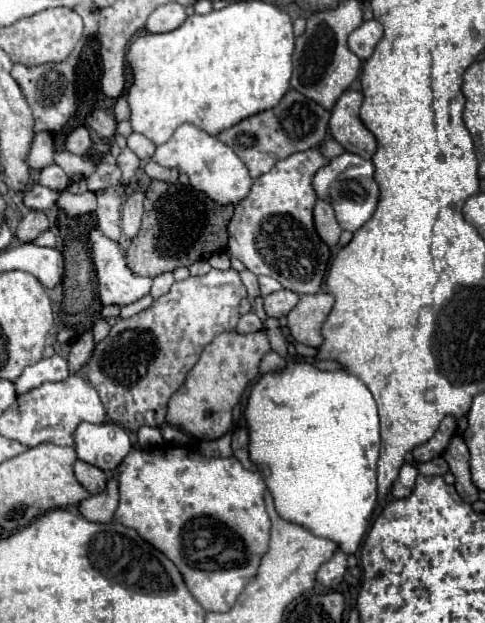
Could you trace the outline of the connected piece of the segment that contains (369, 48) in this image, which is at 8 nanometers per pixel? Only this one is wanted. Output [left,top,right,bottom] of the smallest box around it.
[348,19,382,61]

